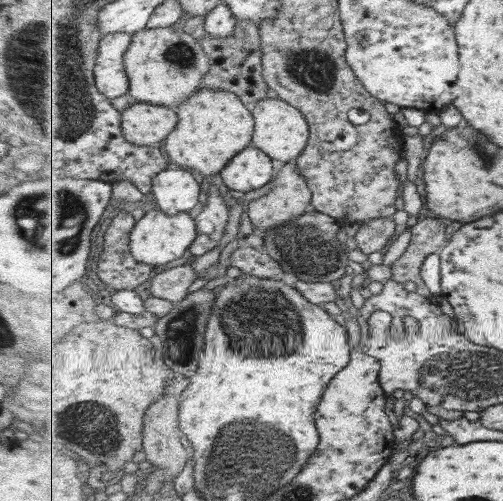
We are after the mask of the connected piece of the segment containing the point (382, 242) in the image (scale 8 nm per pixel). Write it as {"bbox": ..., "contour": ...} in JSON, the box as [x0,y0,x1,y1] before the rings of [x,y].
{"bbox":[355,218,395,254],"contour":[[[381,218],[378,221],[363,224],[355,239],[357,248],[364,254],[383,253],[395,238],[395,223],[392,218]]]}

